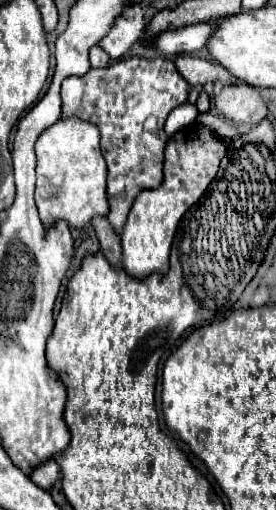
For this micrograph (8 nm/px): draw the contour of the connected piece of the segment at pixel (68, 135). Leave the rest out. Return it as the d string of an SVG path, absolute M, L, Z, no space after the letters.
M61 117L57 123L47 127L37 143L37 189L35 201L45 225L53 221L67 221L69 225L81 229L95 215L109 213L107 201L107 165L99 147L99 129L91 121L81 121L77 117Z

